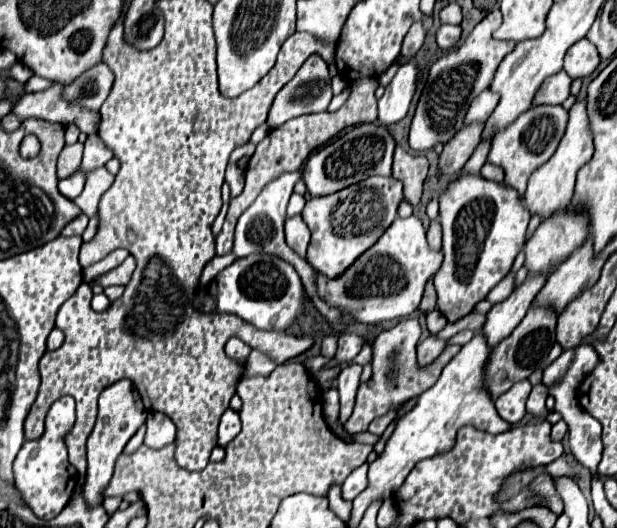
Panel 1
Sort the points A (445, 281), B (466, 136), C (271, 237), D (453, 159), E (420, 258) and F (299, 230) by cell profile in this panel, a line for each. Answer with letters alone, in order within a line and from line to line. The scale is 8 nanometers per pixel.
A
B D
C
E
F

